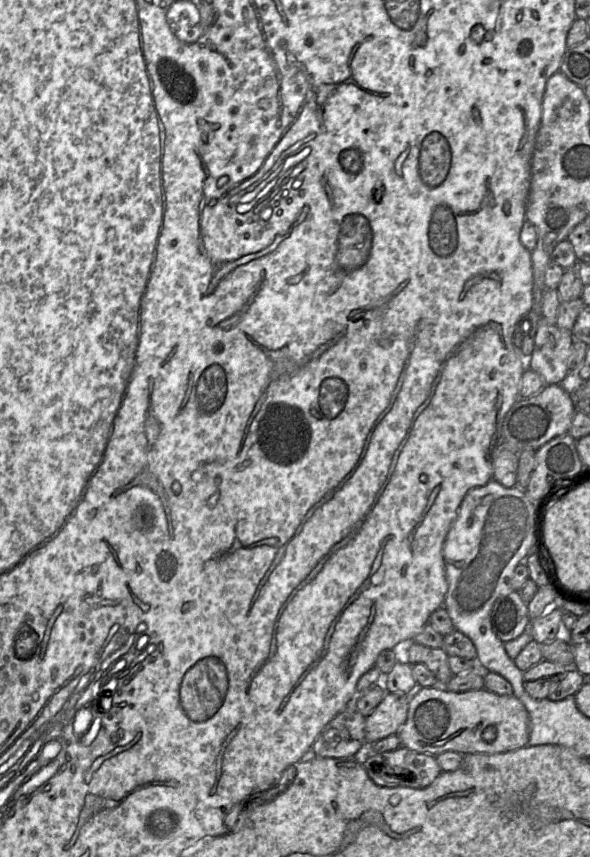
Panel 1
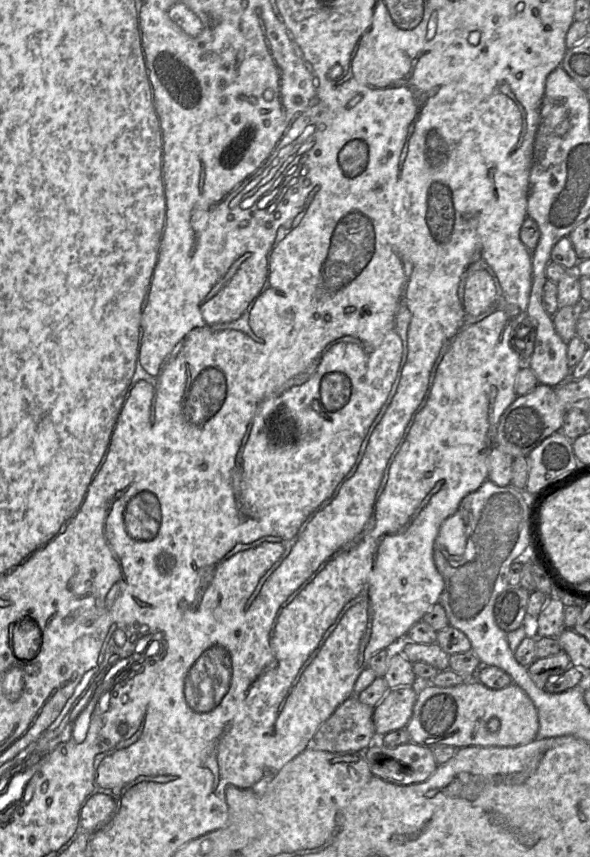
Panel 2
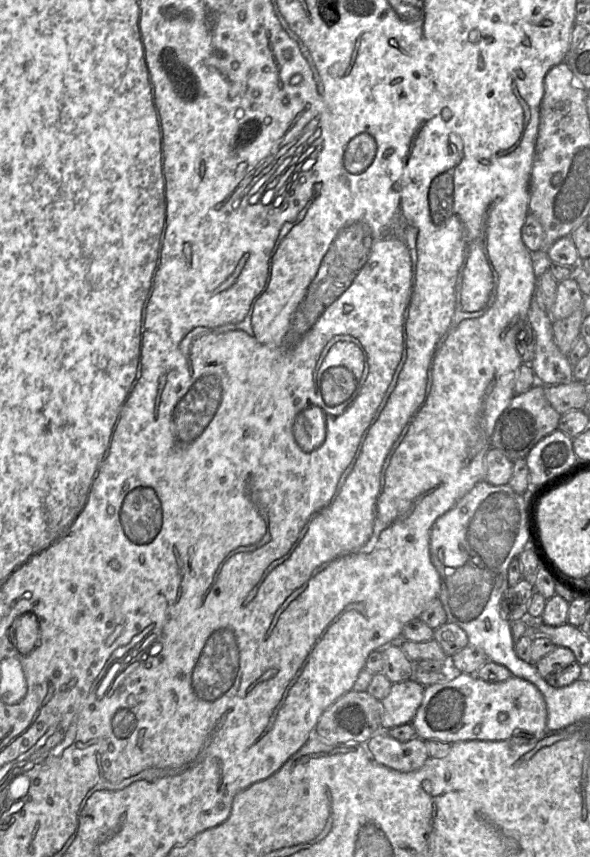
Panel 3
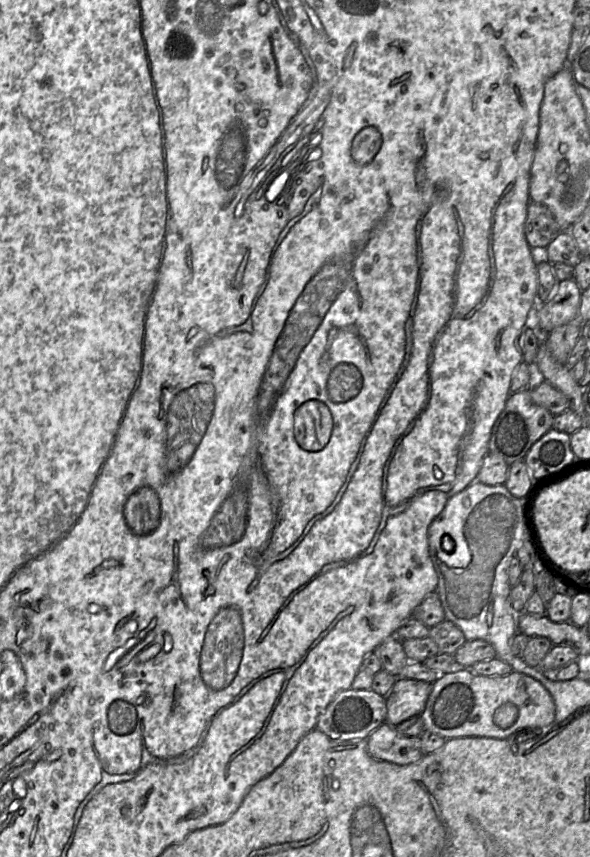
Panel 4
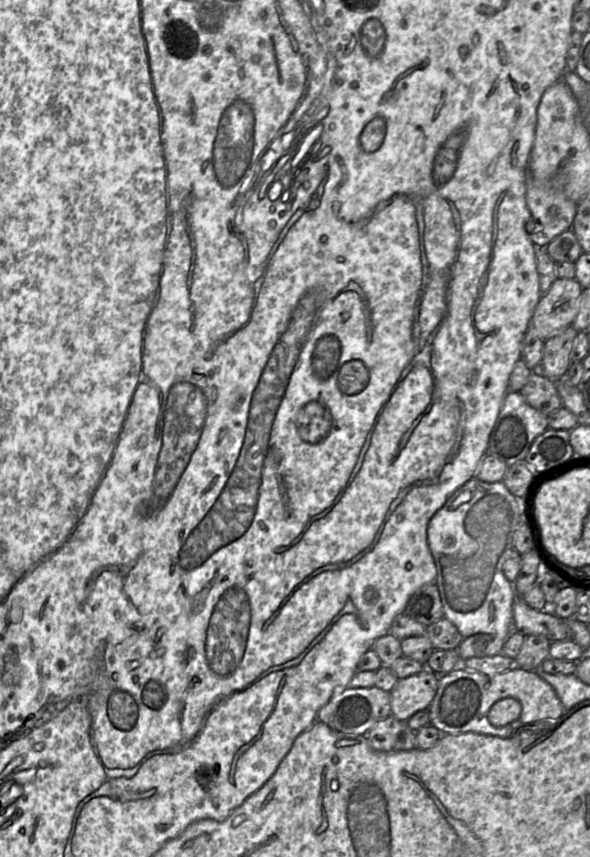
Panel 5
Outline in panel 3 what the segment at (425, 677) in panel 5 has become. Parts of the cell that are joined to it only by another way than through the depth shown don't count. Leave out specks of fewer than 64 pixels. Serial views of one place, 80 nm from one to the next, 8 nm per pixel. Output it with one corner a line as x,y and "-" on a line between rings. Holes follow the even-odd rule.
412,679
392,684
389,693
381,700
381,731
412,722
422,702
424,689

